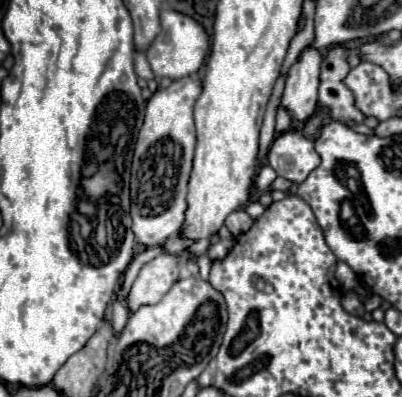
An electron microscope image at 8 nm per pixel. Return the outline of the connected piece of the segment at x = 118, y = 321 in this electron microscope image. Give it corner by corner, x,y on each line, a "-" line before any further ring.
113,295
113,303
111,303
111,323
113,323
115,333
121,333
121,331
123,331
127,319
129,319
129,309
127,309
127,305
121,303
121,301
117,301
115,295

